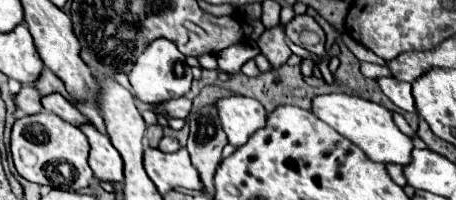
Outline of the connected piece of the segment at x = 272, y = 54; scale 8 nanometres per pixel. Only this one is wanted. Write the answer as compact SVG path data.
M280 24L270 30L264 30L264 34L258 38L258 46L260 46L260 52L270 60L272 68L286 64L286 60L292 54L284 36L284 28Z

